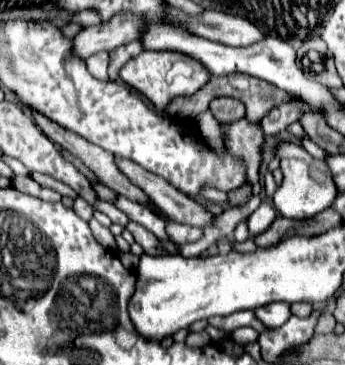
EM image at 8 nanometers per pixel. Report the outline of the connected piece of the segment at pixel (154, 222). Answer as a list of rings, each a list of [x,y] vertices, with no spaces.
[[[116,197],[116,199],[112,201],[112,205],[116,205],[120,211],[124,211],[124,213],[130,217],[130,221],[136,221],[136,223],[140,223],[142,227],[146,227],[148,231],[152,231],[158,239],[166,239],[166,241],[168,241],[166,231],[164,231],[164,225],[166,225],[166,223],[164,223],[156,213],[152,213],[150,209],[138,205],[138,203],[134,203],[134,201],[126,199],[126,197]]]

